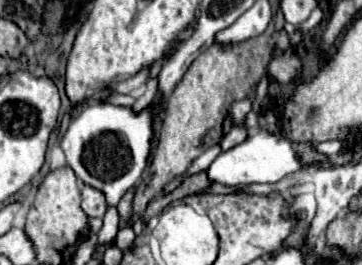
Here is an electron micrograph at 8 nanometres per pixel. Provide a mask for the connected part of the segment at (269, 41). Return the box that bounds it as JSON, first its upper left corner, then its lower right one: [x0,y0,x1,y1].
[133,26,287,212]

